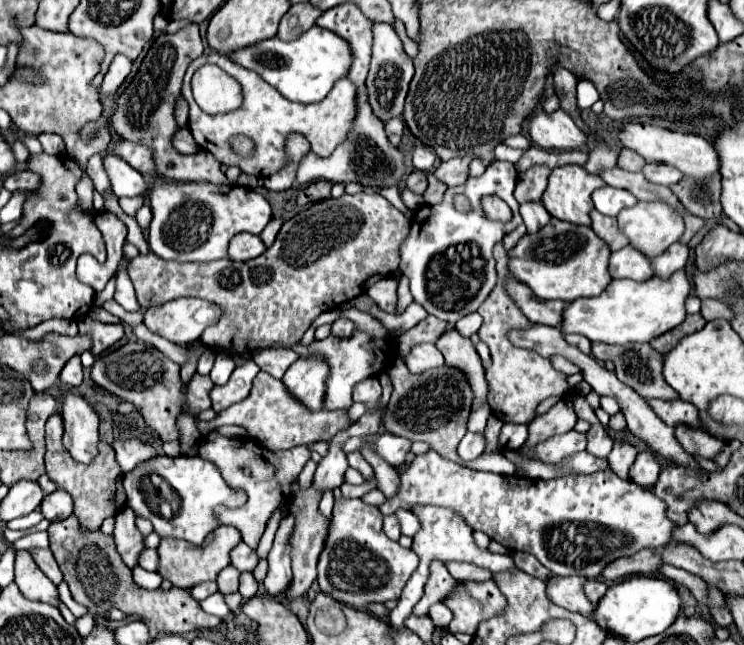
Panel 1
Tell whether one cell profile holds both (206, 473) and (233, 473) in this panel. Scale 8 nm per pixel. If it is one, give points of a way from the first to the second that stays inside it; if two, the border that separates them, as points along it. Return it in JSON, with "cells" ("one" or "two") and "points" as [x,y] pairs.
{"cells":"two","points":[[198,456],[216,465],[224,481],[232,489],[244,492],[245,499]]}

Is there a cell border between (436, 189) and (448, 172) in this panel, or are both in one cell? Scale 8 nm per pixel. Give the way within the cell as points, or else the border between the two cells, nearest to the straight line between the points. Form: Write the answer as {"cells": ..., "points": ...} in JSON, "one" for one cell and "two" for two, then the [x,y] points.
{"cells":"two","points":[[433,171],[435,173],[435,176],[439,178],[440,181],[444,182],[448,186],[448,188]]}

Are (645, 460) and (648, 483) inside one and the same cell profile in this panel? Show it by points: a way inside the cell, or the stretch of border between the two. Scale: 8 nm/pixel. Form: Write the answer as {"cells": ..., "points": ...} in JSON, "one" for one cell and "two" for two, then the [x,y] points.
{"cells":"one","points":[[647,471]]}

